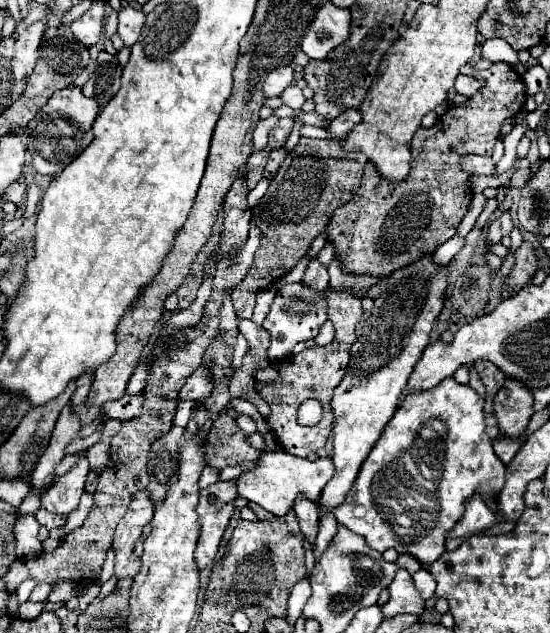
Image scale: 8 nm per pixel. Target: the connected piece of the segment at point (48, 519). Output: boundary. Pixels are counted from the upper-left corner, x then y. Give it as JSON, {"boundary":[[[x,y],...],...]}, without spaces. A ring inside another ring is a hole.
{"boundary":[[[39,508],[37,512],[35,512],[35,518],[37,518],[37,522],[41,524],[41,526],[45,526],[45,528],[57,528],[57,526],[63,526],[65,524],[65,518],[55,518],[53,514],[49,514],[49,512],[45,512],[43,508]]]}

